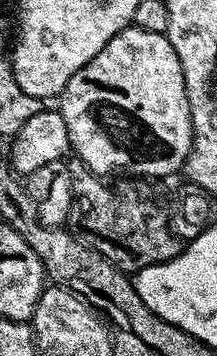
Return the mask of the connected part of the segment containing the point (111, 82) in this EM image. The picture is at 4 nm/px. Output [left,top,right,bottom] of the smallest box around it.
[60,25,194,179]

